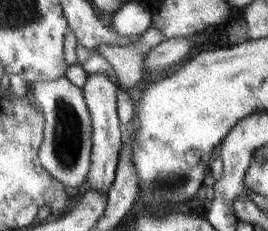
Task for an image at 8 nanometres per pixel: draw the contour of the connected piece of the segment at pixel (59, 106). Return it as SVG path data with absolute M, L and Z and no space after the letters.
M66 76L55 82L32 82L28 87L32 89L33 99L37 102L37 108L41 108L45 120L43 142L38 154L39 162L63 186L81 188L91 168L91 146L93 146L91 112L82 89L77 88Z

